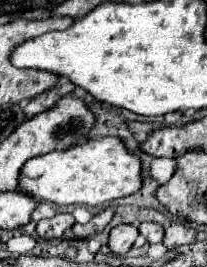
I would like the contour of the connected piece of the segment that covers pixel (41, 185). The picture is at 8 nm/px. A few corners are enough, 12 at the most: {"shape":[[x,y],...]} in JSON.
{"shape":[[119,138],[27,160],[19,190],[99,206],[141,188]]}

